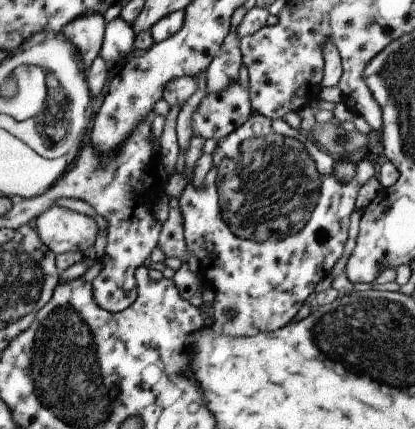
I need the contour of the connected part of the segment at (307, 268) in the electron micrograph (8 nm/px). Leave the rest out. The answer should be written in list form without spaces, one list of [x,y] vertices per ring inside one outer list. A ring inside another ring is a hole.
[[[252,113],[237,129],[231,133],[224,135],[215,142],[214,150],[211,153],[212,165],[203,179],[203,187],[201,189],[194,187],[190,182],[181,189],[178,196],[179,213],[181,214],[181,227],[183,228],[183,237],[186,251],[195,255],[198,261],[198,272],[201,277],[206,280],[206,285],[212,289],[214,293],[214,301],[212,302],[213,322],[210,331],[216,336],[217,334],[228,335],[229,337],[251,337],[255,333],[270,332],[283,327],[295,317],[295,314],[307,296],[313,291],[313,288],[323,277],[327,276],[331,267],[343,251],[343,244],[347,239],[347,226],[349,223],[349,215],[354,210],[354,199],[357,191],[361,189],[366,181],[373,177],[373,166],[370,161],[362,160],[355,165],[355,175],[349,183],[339,183],[332,174],[332,165],[335,163],[327,152],[319,149],[308,133],[301,129],[291,128],[282,120],[270,120],[257,113]],[[231,307],[235,309],[235,317],[226,319],[223,311]]]

